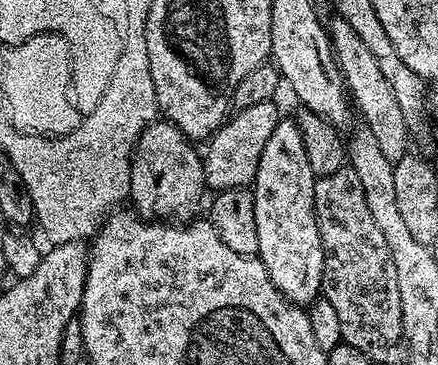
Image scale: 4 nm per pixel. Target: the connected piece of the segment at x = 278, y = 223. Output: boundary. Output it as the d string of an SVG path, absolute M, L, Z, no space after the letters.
M288 116L281 117L280 123L270 132L266 148L258 160L258 172L254 183L254 216L258 220L258 255L264 263L272 283L284 293L286 298L298 306L307 307L308 303L321 297L322 268L324 249L320 243L320 229L316 223L314 208L314 188L317 177L306 160L306 144L302 144L302 132L298 124Z

